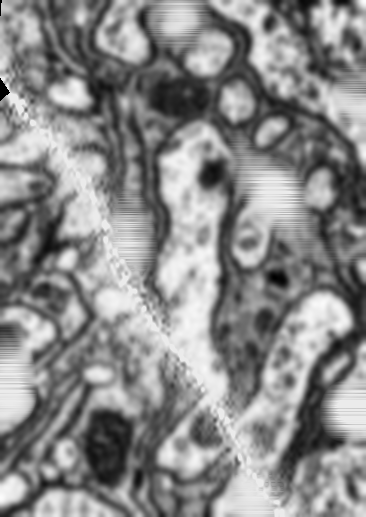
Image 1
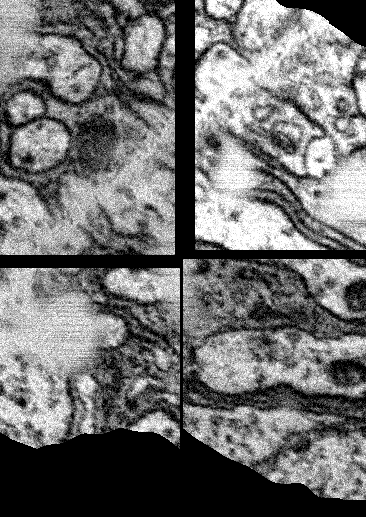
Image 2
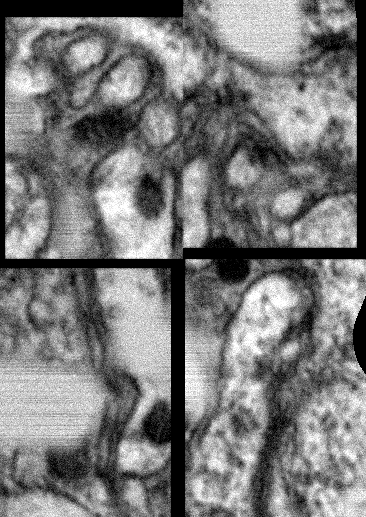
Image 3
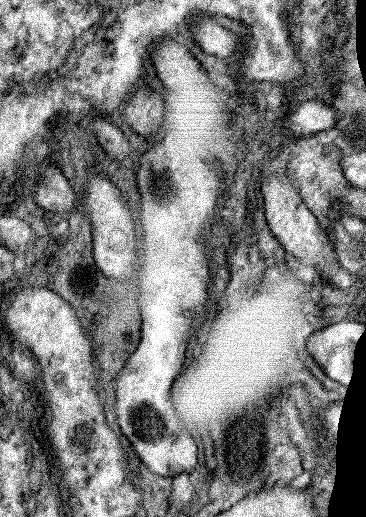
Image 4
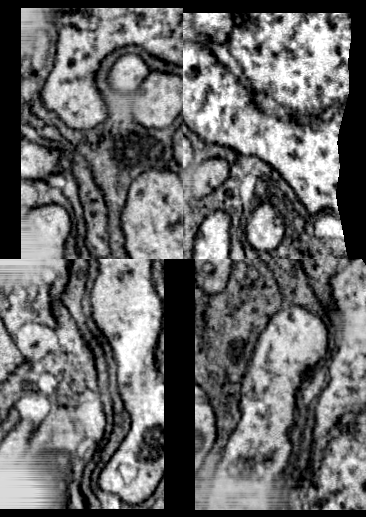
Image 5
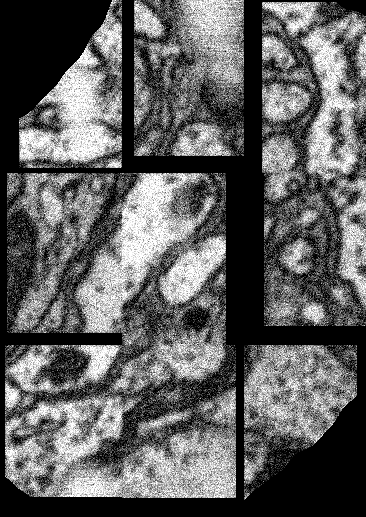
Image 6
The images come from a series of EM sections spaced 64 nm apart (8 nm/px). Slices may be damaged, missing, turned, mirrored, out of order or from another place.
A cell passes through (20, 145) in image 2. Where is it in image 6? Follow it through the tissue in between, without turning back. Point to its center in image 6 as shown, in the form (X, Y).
(280, 102)

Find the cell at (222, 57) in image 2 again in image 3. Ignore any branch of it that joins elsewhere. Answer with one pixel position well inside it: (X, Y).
(14, 254)

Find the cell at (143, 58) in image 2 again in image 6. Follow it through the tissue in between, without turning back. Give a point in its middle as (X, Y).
(145, 22)

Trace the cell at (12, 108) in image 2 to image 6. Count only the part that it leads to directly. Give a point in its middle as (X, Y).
(266, 51)

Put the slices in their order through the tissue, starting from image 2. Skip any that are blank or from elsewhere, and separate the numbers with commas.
2, 5, 1, 4, 3, 6

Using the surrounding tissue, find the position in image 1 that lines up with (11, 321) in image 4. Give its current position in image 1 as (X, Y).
(341, 329)

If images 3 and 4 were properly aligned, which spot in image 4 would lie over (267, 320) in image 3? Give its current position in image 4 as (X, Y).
(53, 337)

